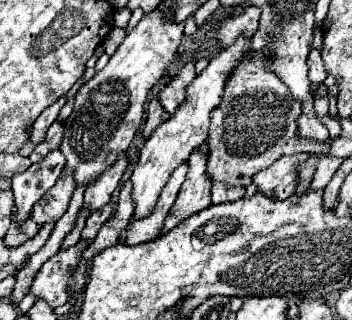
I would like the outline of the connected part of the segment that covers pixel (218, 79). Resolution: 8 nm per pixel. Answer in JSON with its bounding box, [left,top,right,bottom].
[131,39,251,219]

